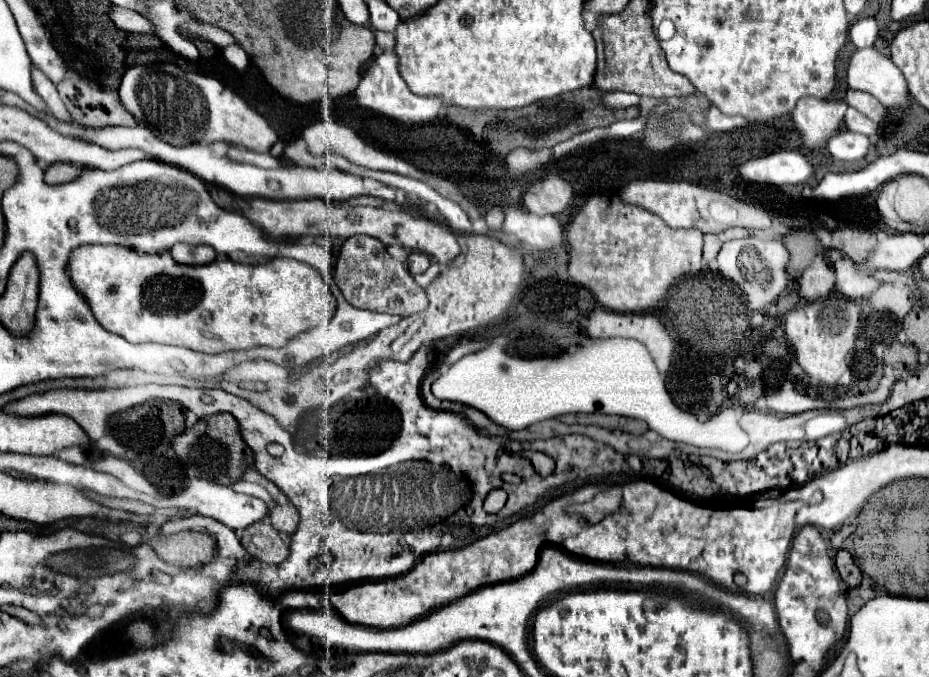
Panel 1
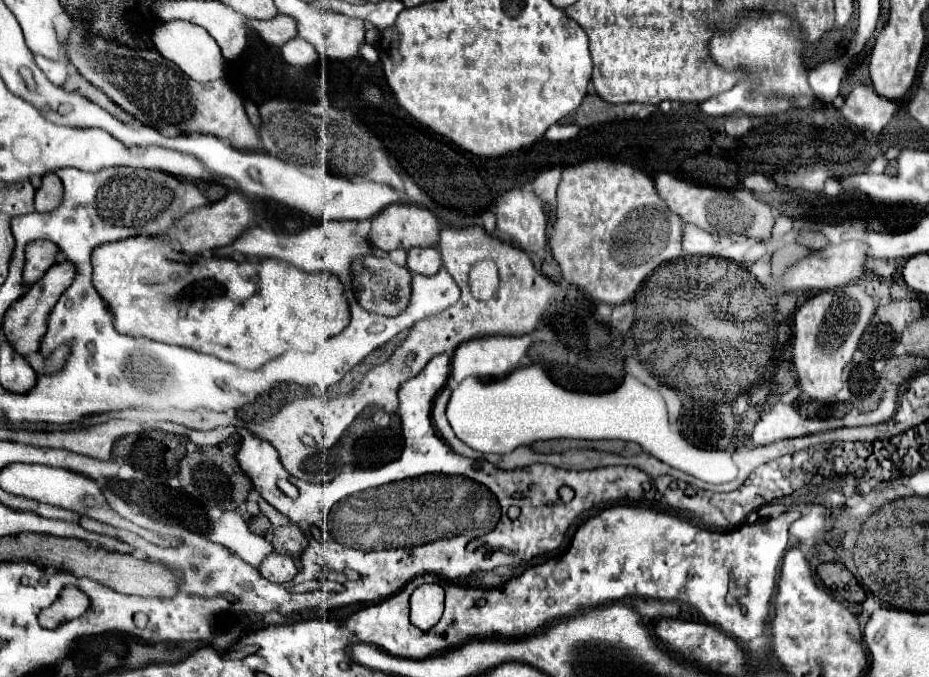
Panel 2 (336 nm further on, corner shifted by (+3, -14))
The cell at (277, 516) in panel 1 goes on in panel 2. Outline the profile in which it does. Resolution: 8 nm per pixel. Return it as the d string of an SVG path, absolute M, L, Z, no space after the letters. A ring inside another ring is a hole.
M287 524L287 526L279 526L273 530L271 544L273 544L275 552L297 558L307 548L307 538L301 532L301 528L297 528L295 524Z

